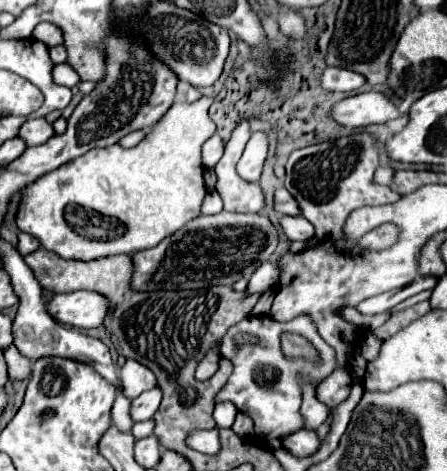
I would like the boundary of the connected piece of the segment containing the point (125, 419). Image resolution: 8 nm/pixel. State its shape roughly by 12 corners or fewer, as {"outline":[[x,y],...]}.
{"outline":[[116,386],[112,418],[120,430],[132,430],[130,400]]}

